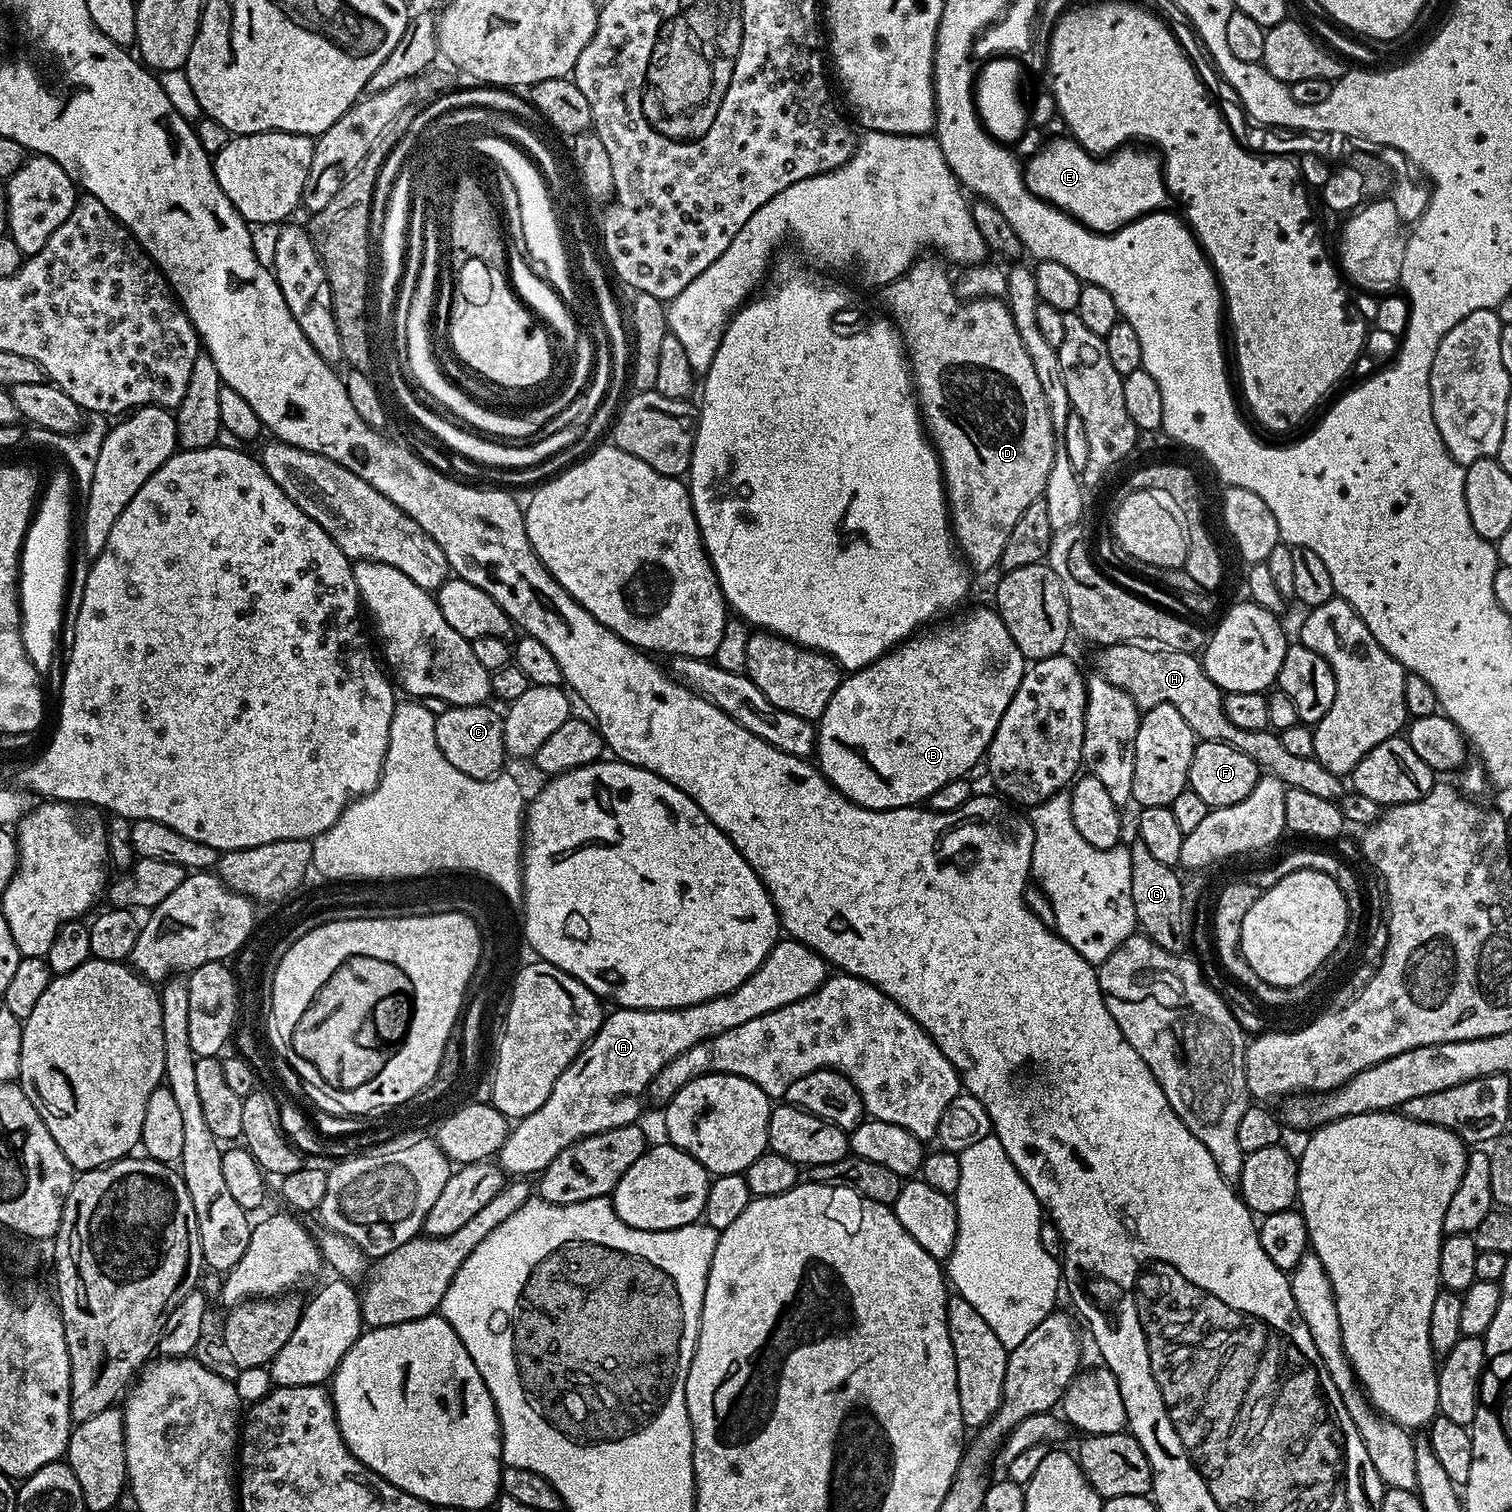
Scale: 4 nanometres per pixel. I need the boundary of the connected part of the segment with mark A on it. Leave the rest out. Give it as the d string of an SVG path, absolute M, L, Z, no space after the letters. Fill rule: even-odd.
M781 938L766 954L762 966L742 982L730 994L722 994L718 998L710 998L706 1002L698 1002L685 1008L616 1008L605 1015L598 1034L586 1047L562 1070L558 1082L554 1082L554 1090L550 1090L550 1098L534 1110L526 1118L515 1121L511 1125L506 1142L498 1153L498 1163L505 1173L512 1178L532 1178L543 1172L566 1146L578 1142L587 1136L593 1136L606 1130L614 1130L618 1126L635 1124L640 1116L640 1096L647 1093L652 1080L678 1054L690 1050L690 1046L698 1046L703 1040L714 1038L718 1034L726 1034L726 1030L734 1030L734 1026L743 1026L753 1018L762 1018L762 1014L770 1014L774 1010L782 1010L782 1006L790 1006L810 994L814 994L830 975L830 965L810 946L791 938Z

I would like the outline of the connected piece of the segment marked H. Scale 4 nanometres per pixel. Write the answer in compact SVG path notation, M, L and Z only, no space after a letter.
M1109 644L1097 652L1100 652L1096 656L1099 675L1104 676L1106 682L1126 690L1126 694L1134 698L1137 708L1147 710L1159 704L1173 704L1178 714L1186 718L1197 738L1222 742L1226 746L1234 746L1234 750L1242 750L1242 754L1250 754L1257 766L1265 773L1276 776L1288 788L1307 790L1317 798L1334 801L1339 801L1344 795L1345 781L1326 770L1326 766L1322 766L1315 756L1298 758L1289 754L1275 731L1255 732L1234 726L1224 713L1225 693L1217 684L1210 682L1203 663L1193 653L1157 650L1144 644Z

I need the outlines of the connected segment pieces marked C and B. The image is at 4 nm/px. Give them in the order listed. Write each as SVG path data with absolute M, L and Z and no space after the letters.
M487 703L474 706L451 705L446 714L437 716L434 722L434 738L438 738L438 750L446 754L446 762L450 766L462 770L462 774L470 774L470 778L490 780L501 775L500 768L506 761L504 751L504 718Z
M995 607L976 608L959 616L917 631L870 666L845 675L826 702L826 710L816 724L814 760L820 773L850 802L870 810L920 806L934 790L946 786L946 782L965 779L967 772L985 759L1002 716L1022 682L1026 661Z

